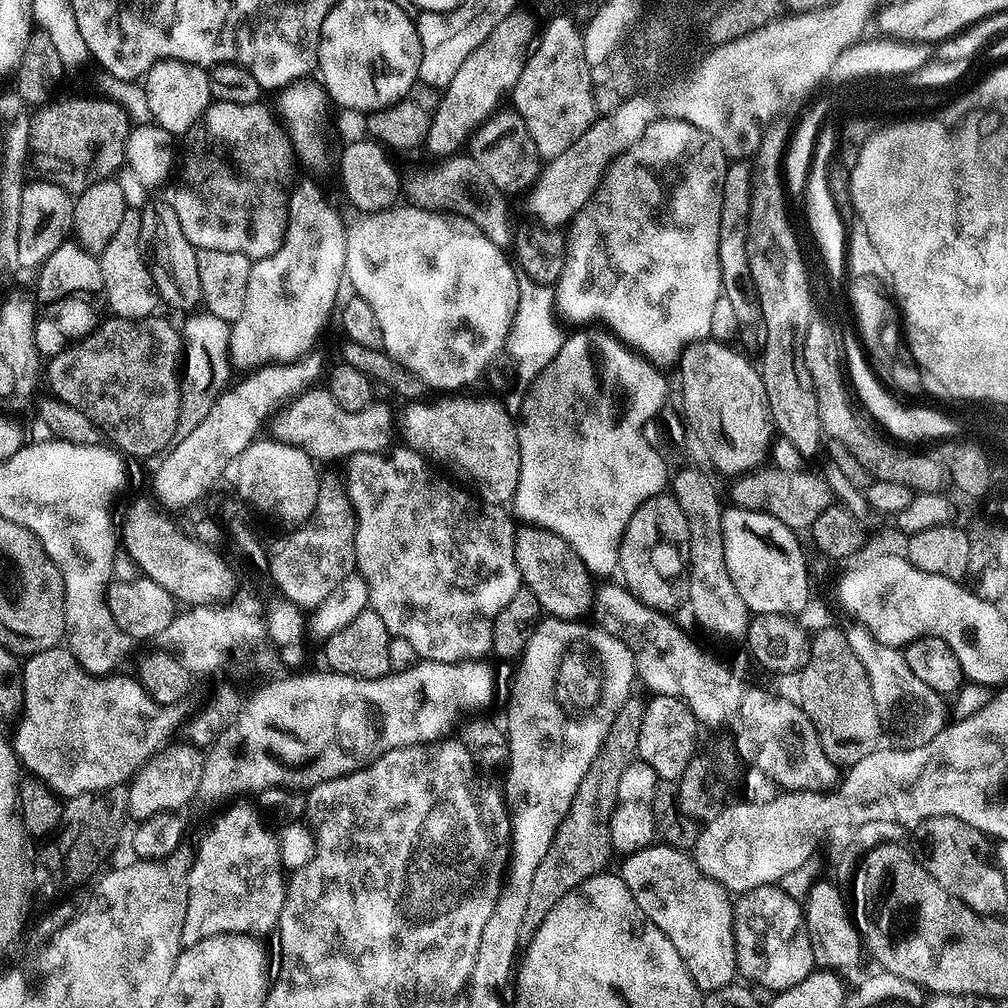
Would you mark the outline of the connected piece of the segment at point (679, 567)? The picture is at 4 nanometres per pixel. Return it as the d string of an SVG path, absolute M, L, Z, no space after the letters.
M661 494L651 496L630 518L630 522L624 531L624 537L620 543L619 575L624 575L623 581L627 588L635 596L648 604L651 608L657 608L661 612L671 613L671 608L682 605L686 600L688 590L688 551L690 550L690 532L687 529L686 515L678 506L678 502L671 495Z

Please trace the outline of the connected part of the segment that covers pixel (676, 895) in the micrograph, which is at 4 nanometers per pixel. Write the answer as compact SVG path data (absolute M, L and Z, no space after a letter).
M653 842L647 848L629 852L623 860L624 865L618 868L618 875L626 882L634 902L644 911L648 920L654 922L654 926L658 926L658 930L662 930L670 938L700 991L707 994L733 983L738 976L736 913L734 900L728 889L703 873L687 851L671 848L669 844L663 842Z

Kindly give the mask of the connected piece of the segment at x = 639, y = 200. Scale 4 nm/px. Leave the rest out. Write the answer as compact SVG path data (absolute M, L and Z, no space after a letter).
M684 124L674 126L672 130L650 127L625 150L618 159L604 172L596 192L578 210L578 214L570 221L566 228L568 249L566 250L566 266L562 270L559 280L554 286L556 302L561 313L564 312L572 320L601 320L601 325L607 326L625 344L648 357L653 364L665 366L675 365L685 348L698 340L709 339L713 335L712 323L716 320L716 303L721 303L722 268L718 266L718 226L720 225L720 185L724 178L726 157L720 148L720 143L710 134L698 130L698 126Z

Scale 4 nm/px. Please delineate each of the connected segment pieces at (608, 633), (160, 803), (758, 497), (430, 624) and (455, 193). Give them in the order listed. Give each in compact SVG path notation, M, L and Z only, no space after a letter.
M544 618L541 619L539 623L537 623L535 628L533 628L532 633L530 634L530 642L526 646L526 650L524 651L523 656L521 656L518 661L518 667L520 667L520 669L517 670L516 677L514 677L512 680L512 693L510 693L508 696L508 724L506 723L506 758L507 760L509 759L508 781L506 781L505 784L502 784L502 792L503 795L506 797L507 803L510 805L510 815L512 817L512 847L510 849L510 863L506 873L506 883L500 893L498 902L496 903L496 909L494 910L494 914L490 914L490 922L486 922L486 930L482 930L483 940L512 940L512 936L522 936L522 926L524 924L524 919L526 919L526 917L529 915L528 911L526 910L526 902L530 902L530 882L534 882L534 870L538 870L538 862L542 862L542 858L546 858L546 850L550 850L550 842L554 838L554 834L558 830L558 826L562 822L562 818L570 810L570 802L574 798L574 794L578 790L578 786L579 784L581 784L582 778L586 778L586 770L590 770L590 762L594 762L594 758L598 754L598 750L602 746L602 742L606 738L606 734L610 730L610 726L614 722L614 718L618 714L618 710L622 710L622 702L626 702L629 696L633 695L634 688L632 688L632 683L636 684L638 680L636 672L636 658L628 640L621 638L619 635L617 635L618 637L616 637L615 634L617 634L615 631L606 628L599 628L596 626L595 623L585 622L583 619L558 620L555 618Z
M172 742L161 748L131 779L128 784L128 814L133 821L139 822L163 812L180 812L195 798L196 792L201 791L205 753L191 742L183 743Z
M761 466L751 472L745 472L733 479L731 503L737 508L765 512L778 522L793 530L811 529L812 523L826 510L830 503L828 483L823 475L806 470L782 470L775 466Z
M396 446L387 452L367 452L349 456L346 467L348 469L344 472L342 484L348 493L348 500L352 503L352 511L356 514L356 568L368 581L369 605L376 611L378 618L386 622L386 630L390 635L406 638L406 642L414 645L414 650L418 650L421 661L455 662L469 659L473 655L472 648L478 647L480 640L491 641L494 618L500 613L502 606L506 606L506 602L510 602L510 598L514 598L514 594L518 594L518 590L522 587L518 562L514 562L514 538L517 525L512 524L513 517L509 509L498 504L487 504L486 501L477 498L471 491L465 490L459 483L453 482L447 475L437 471L421 453L407 446L401 448Z
M457 154L445 159L433 172L428 172L412 188L412 196L417 205L428 208L432 212L442 212L454 216L461 216L463 220L474 222L478 230L490 242L498 247L507 249L514 240L514 223L508 213L509 197L500 192L490 182L490 177L478 162L474 162L471 155Z

